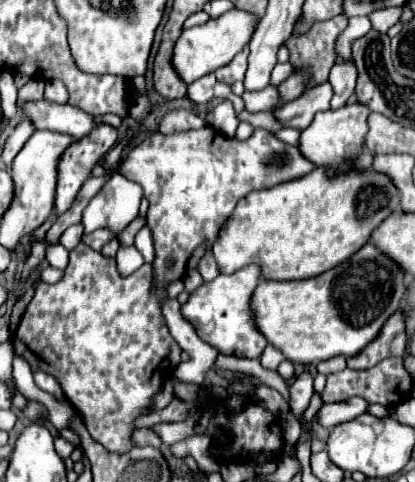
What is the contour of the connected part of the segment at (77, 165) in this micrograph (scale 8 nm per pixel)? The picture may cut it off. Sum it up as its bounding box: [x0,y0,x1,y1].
[54,124,118,212]

